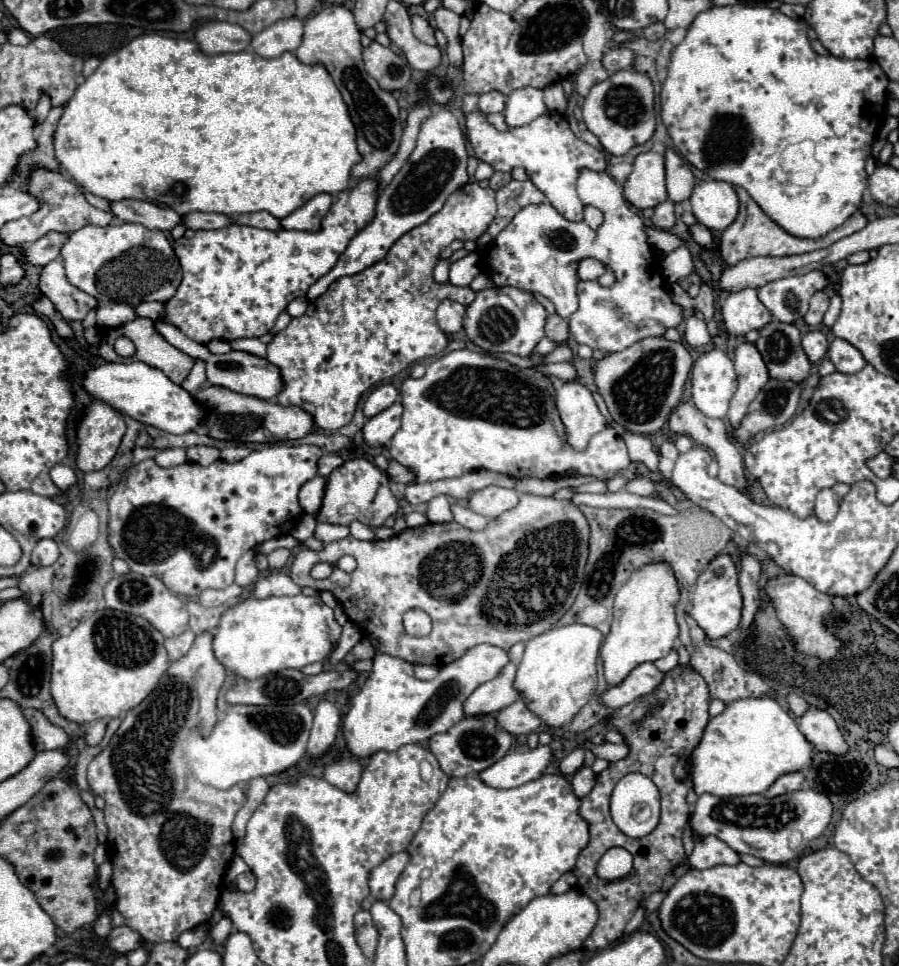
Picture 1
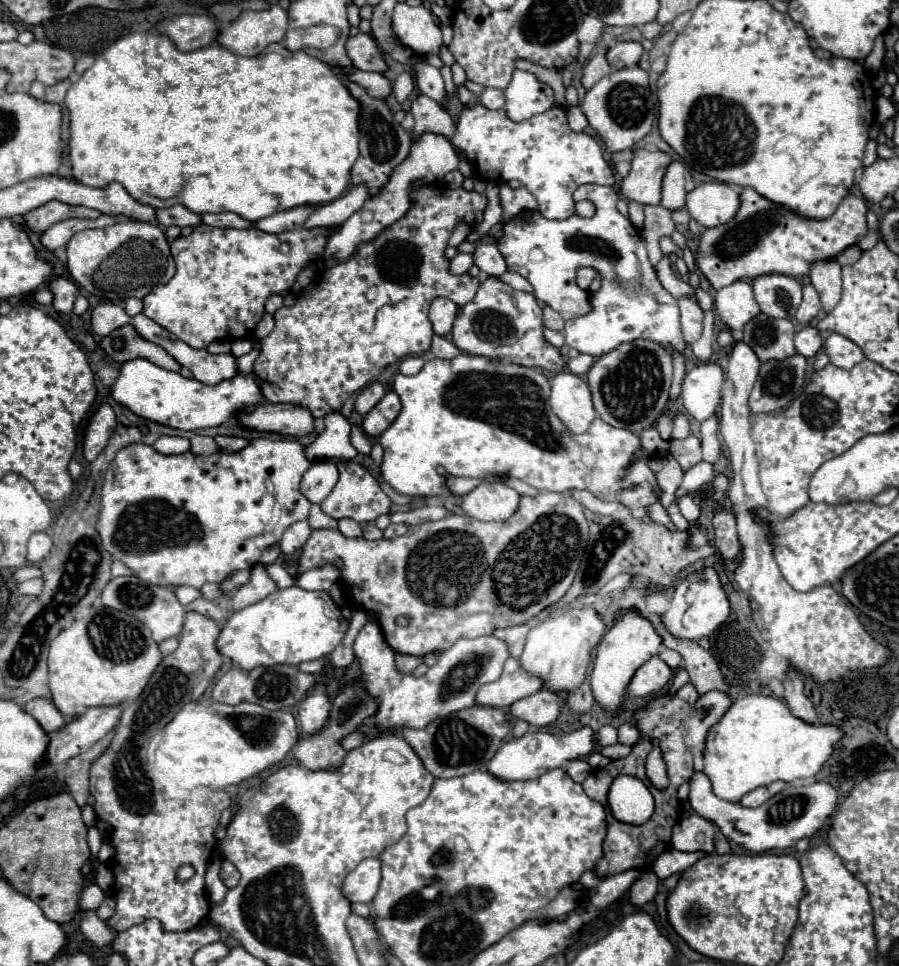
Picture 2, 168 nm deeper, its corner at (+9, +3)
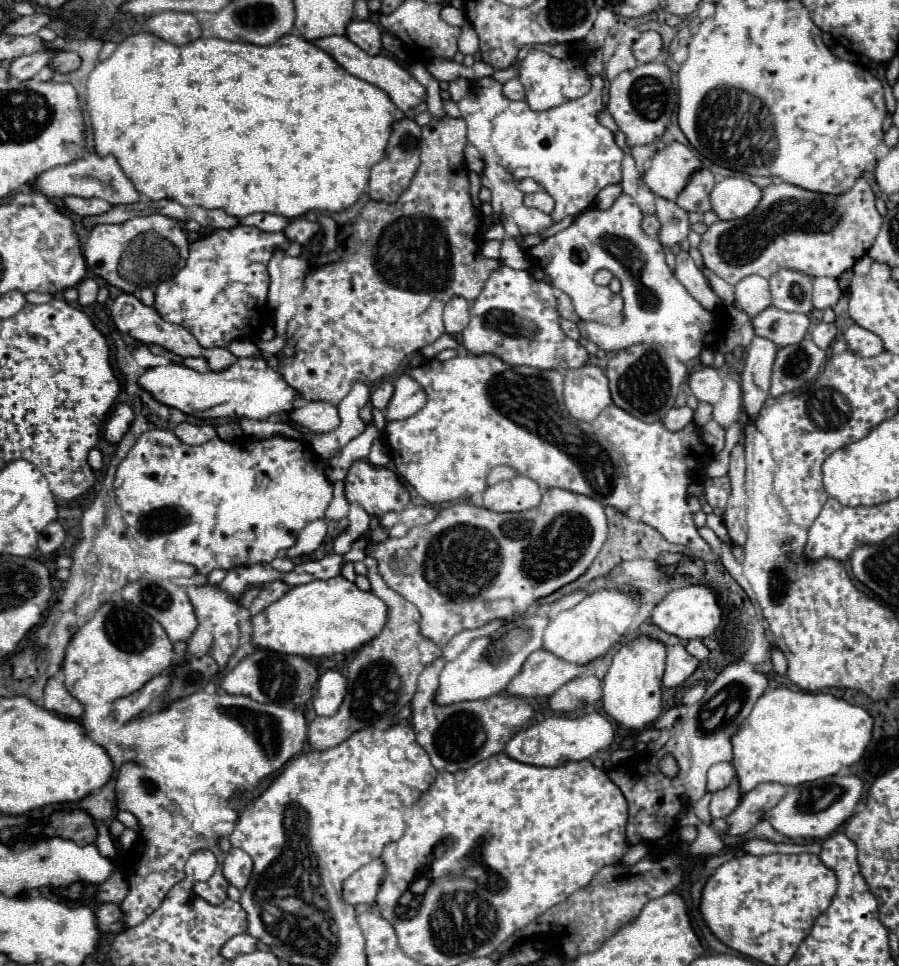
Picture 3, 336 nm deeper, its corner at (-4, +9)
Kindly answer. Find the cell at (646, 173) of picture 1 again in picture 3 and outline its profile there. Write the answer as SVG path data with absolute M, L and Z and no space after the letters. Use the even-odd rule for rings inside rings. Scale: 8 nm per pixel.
M670 143L652 157L652 167L644 173L642 181L652 193L676 201L696 169L702 169L702 161L688 147Z

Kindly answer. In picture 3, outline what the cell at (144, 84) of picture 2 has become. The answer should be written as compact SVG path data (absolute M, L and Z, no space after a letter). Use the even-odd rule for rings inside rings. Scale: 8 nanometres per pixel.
M136 33L124 39L118 49L106 61L100 61L88 77L88 113L94 129L94 143L98 155L114 155L126 173L126 177L134 183L136 191L146 195L150 201L174 199L176 203L190 207L206 207L206 209L224 209L232 217L246 217L250 213L276 213L288 219L318 209L320 212L338 213L348 209L358 201L358 197L366 190L372 165L384 159L384 149L388 145L388 137L392 133L392 123L404 119L404 113L392 103L386 91L380 87L366 83L354 75L350 75L342 65L338 65L328 53L318 49L314 43L304 41L298 35L284 35L274 45L254 45L242 41L224 41L224 39L196 39L182 47L176 47L168 41L152 33Z

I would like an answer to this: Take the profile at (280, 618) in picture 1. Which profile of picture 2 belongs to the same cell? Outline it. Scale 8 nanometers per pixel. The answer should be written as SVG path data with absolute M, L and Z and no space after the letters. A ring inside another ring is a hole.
M301 587L277 589L263 601L233 611L229 619L223 621L217 651L237 667L243 667L243 671L251 671L259 665L299 665L329 655L347 633L347 627L349 621L341 617L339 607L327 593L313 593Z

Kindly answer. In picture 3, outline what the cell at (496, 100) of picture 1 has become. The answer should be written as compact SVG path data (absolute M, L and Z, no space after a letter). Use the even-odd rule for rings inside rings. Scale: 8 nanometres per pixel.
M518 77L510 79L508 83L504 83L504 95L506 95L508 99L512 99L512 101L524 99L524 87L522 87L522 83L520 83Z

